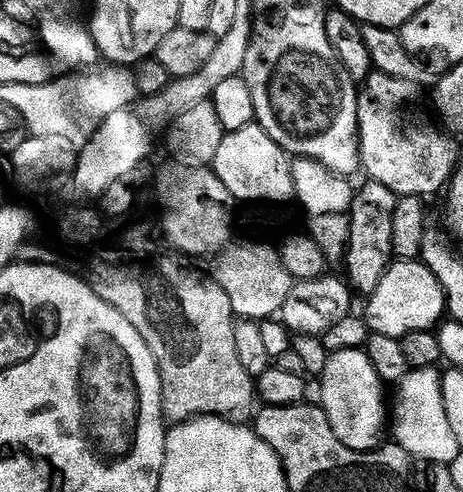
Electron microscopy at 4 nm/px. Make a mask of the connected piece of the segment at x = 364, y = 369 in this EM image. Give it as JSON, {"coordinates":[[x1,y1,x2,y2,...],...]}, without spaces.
{"coordinates":[[350,347,331,352,326,361,326,369,318,376,318,383,320,383,319,406,323,407,338,441,342,441,342,445,350,445,350,449,359,451,369,451,380,446,382,442,380,434,383,431,385,434,386,431,386,407,384,411,384,388,386,387,379,373,375,371,367,351,360,347]]}

